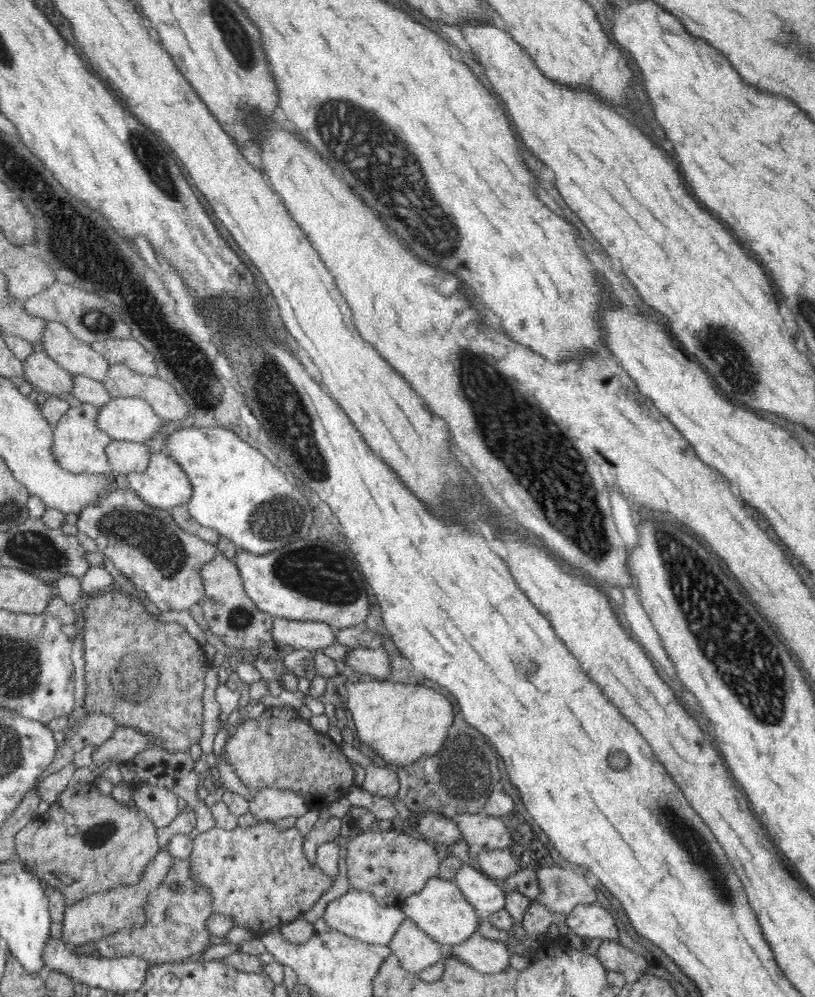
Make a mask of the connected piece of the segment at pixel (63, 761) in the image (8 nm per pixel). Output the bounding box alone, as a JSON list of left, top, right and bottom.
[40,714,116,779]

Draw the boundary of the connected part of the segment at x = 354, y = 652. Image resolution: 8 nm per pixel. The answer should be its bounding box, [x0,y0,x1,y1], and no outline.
[345,649,391,680]

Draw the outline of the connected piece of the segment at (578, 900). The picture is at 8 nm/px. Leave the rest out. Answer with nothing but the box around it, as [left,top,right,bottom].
[530,860,597,916]

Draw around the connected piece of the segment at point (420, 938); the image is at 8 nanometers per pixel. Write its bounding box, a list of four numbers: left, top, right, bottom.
[388,918,443,973]

